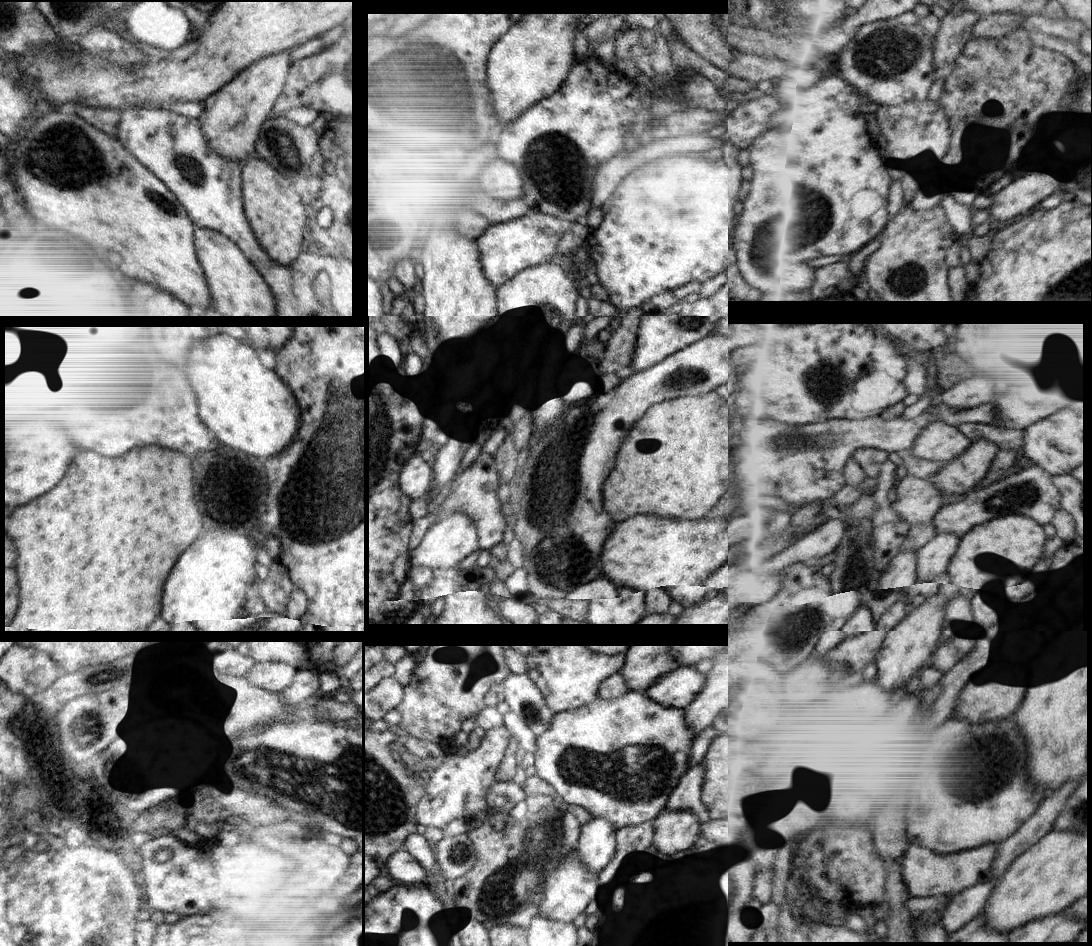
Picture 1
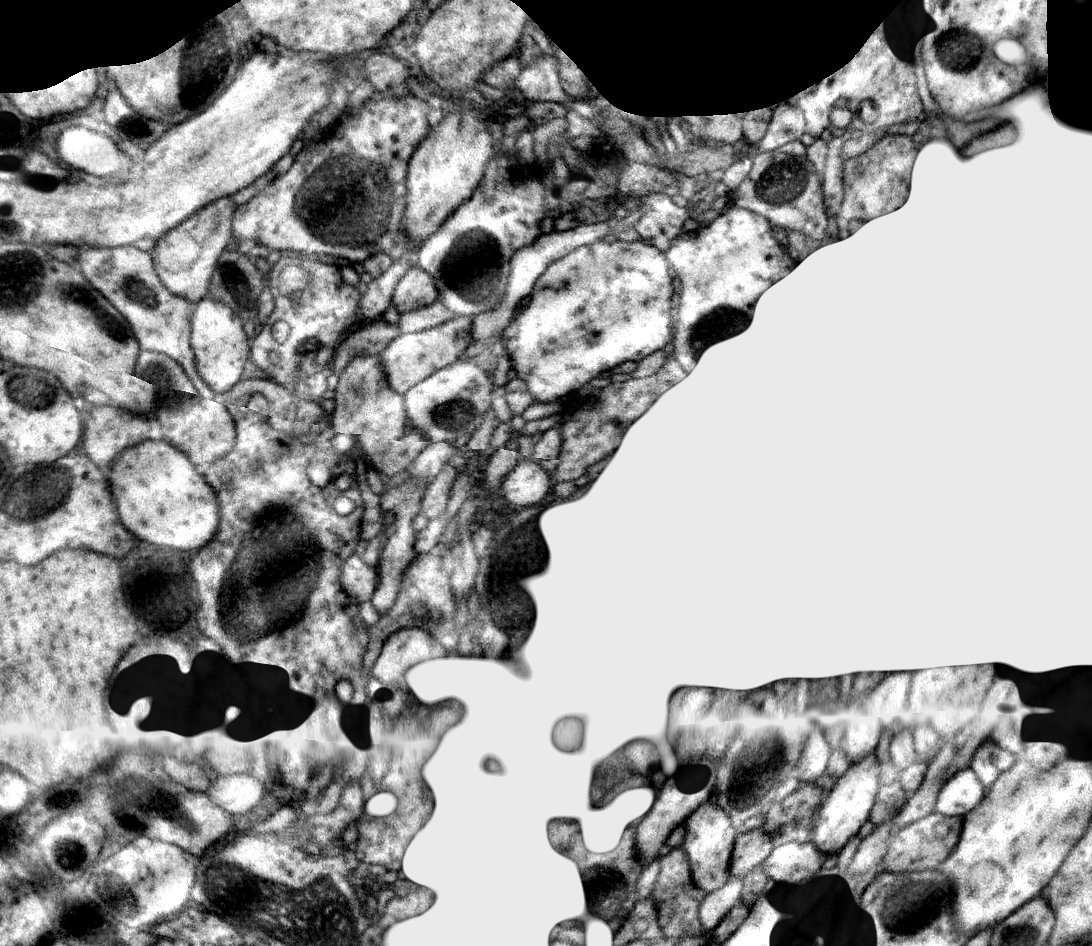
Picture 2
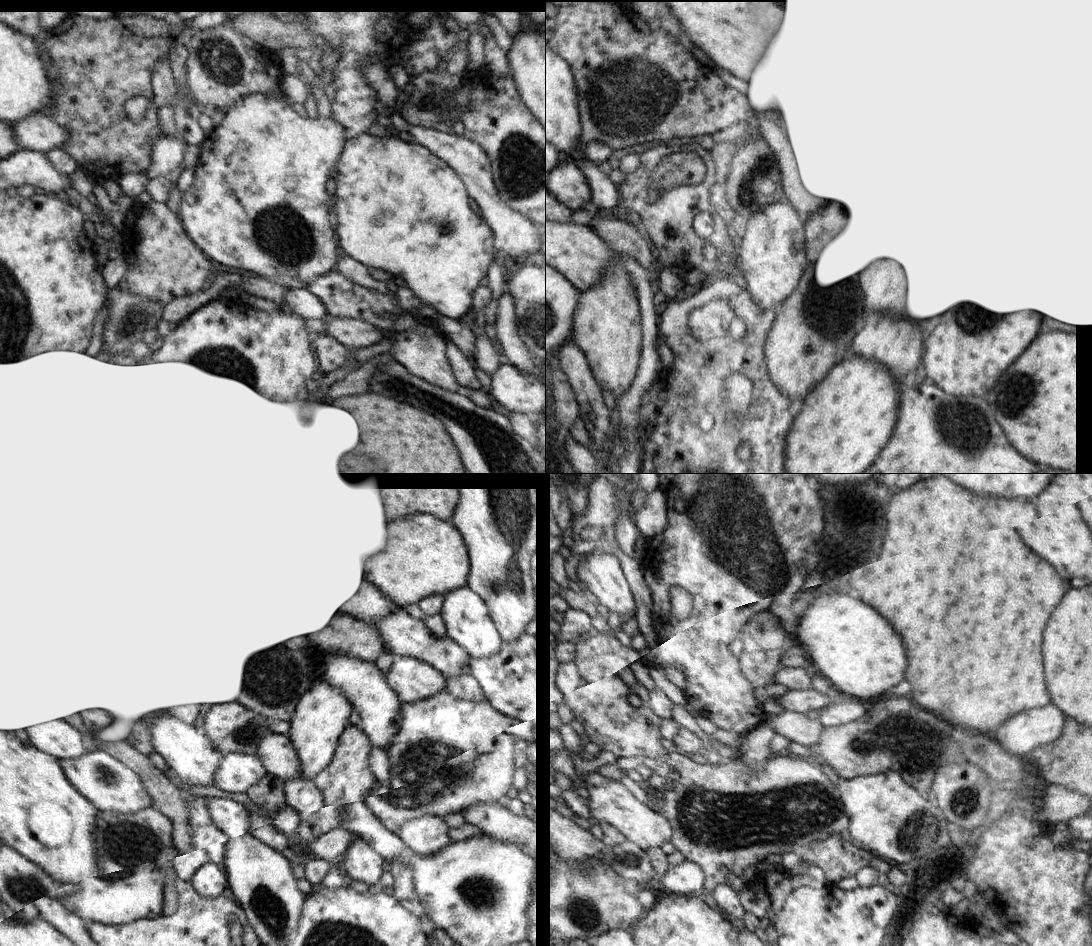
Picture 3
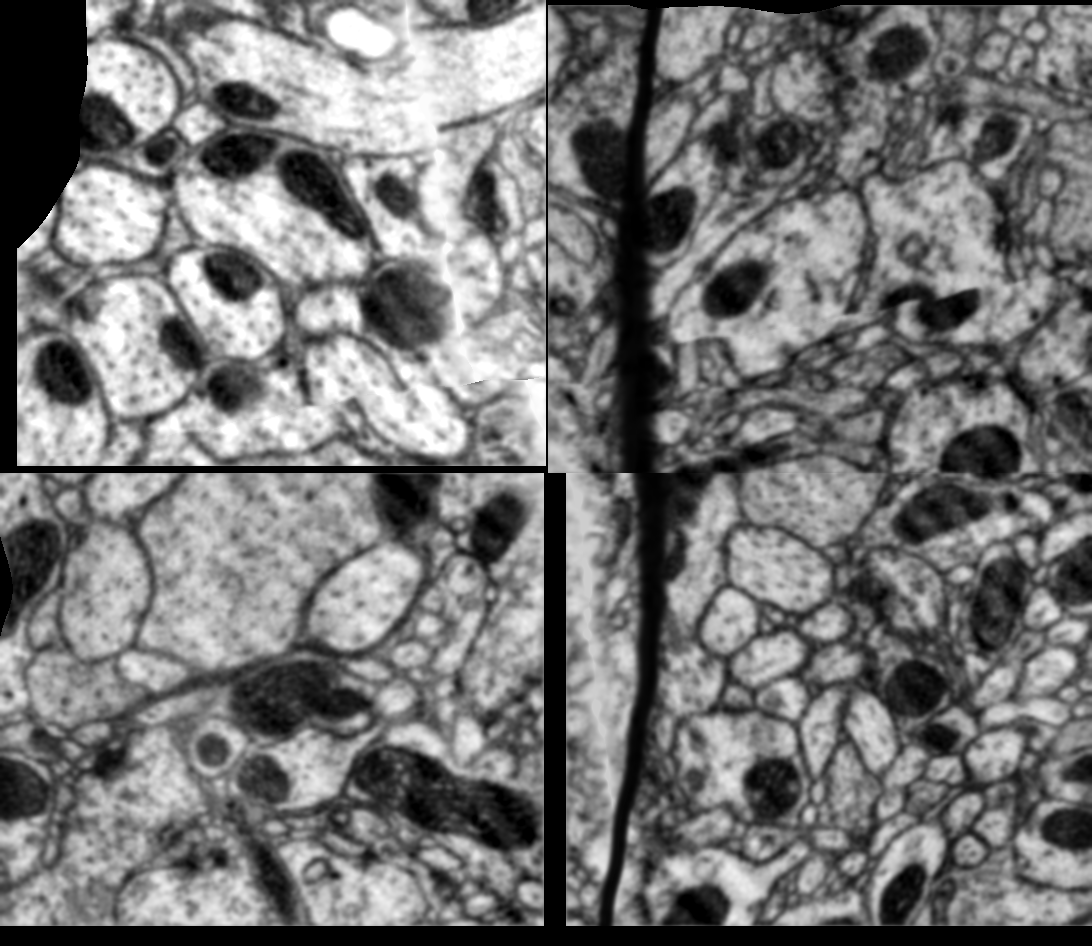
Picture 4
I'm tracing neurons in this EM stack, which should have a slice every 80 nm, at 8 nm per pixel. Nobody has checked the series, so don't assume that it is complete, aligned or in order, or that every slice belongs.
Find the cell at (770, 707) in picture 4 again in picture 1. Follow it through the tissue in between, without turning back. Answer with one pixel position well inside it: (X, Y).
(677, 690)

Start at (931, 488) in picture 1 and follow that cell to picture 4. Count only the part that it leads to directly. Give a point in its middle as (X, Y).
(1043, 610)

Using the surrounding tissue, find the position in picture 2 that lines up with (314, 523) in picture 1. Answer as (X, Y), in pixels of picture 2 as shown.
(259, 616)

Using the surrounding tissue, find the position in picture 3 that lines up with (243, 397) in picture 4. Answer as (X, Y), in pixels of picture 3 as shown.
(956, 431)

